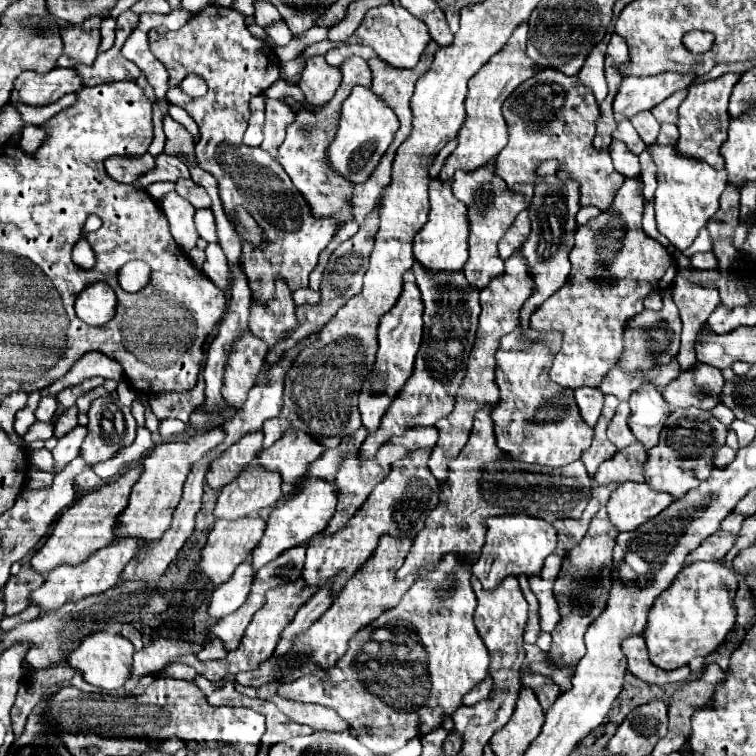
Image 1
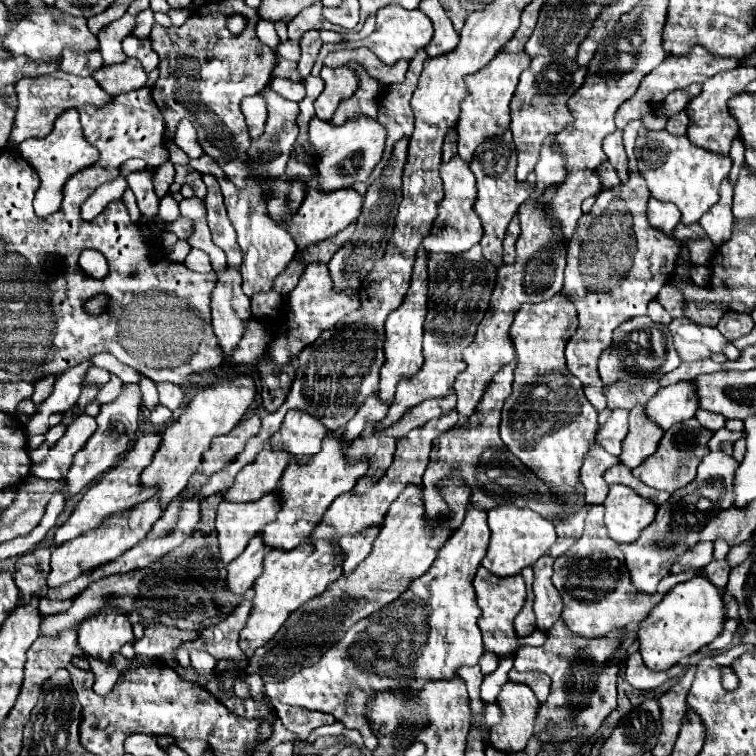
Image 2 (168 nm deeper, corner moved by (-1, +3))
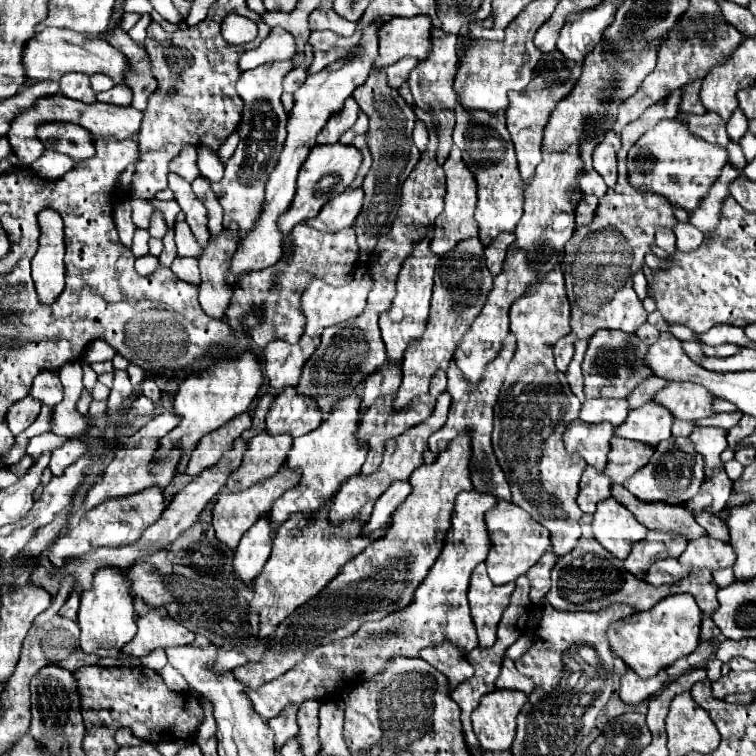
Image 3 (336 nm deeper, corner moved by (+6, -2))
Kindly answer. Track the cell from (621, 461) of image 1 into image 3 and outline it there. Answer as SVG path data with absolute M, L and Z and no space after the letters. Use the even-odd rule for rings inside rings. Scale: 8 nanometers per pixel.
M612 487L612 497L622 503L644 527L666 531L672 535L684 535L688 541L706 535L706 531L694 521L692 513L682 505L666 503L642 503L630 495L624 487Z

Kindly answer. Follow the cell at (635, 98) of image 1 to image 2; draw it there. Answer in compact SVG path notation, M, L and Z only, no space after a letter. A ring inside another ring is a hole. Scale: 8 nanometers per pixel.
M695 45L690 54L687 54L685 58L665 58L655 70L651 70L645 78L643 78L643 82L641 82L641 86L637 88L637 92L633 94L633 98L629 98L627 102L623 102L621 106L619 106L619 110L617 110L617 114L615 114L615 124L617 124L617 128L625 128L625 124L627 122L631 122L631 120L639 120L639 118L643 118L647 112L651 112L651 110L655 110L657 106L661 106L661 102L663 102L663 98L665 98L665 94L669 94L669 92L673 92L673 90L681 90L681 88L687 88L689 84L703 84L707 78L711 78L711 76L715 76L717 72L723 72L723 70L733 70L733 68L737 68L737 64L739 64L739 60L735 58L711 58L711 54L709 52L705 52L705 48L701 45Z

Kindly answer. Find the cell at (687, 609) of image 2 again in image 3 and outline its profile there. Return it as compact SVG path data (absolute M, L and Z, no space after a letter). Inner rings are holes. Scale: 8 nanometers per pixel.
M670 595L648 611L634 611L622 621L616 621L606 631L610 649L640 677L654 677L676 659L690 655L700 643L702 613L692 595Z

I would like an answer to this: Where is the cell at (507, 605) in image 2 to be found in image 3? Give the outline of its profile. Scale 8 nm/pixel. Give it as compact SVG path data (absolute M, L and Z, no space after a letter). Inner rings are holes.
M480 563L472 571L468 601L470 613L478 631L480 647L492 647L496 641L496 627L502 619L504 609L510 603L510 595L514 591L514 583L508 585L494 585L486 573L486 565Z

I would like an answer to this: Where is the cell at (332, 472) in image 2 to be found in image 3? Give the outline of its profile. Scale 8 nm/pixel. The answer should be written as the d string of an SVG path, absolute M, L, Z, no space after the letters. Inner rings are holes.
M350 393L348 397L344 397L332 407L332 411L326 415L326 419L320 423L318 429L294 439L294 447L290 449L286 463L292 469L300 469L302 479L296 487L286 491L274 503L270 511L272 523L284 523L290 517L290 513L296 513L296 511L312 515L332 499L332 495L350 475L356 475L362 469L366 459L366 449L362 449L356 437L358 423L360 423L360 403L362 403L362 397L358 393Z

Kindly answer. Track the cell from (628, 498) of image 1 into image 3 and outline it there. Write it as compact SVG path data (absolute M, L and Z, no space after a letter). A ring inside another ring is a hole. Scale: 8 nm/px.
M614 497L598 503L592 531L594 539L622 561L630 555L632 545L636 541L642 541L648 533L648 529L644 529L634 519L634 515L630 515L630 511L626 511L626 507L622 507Z

